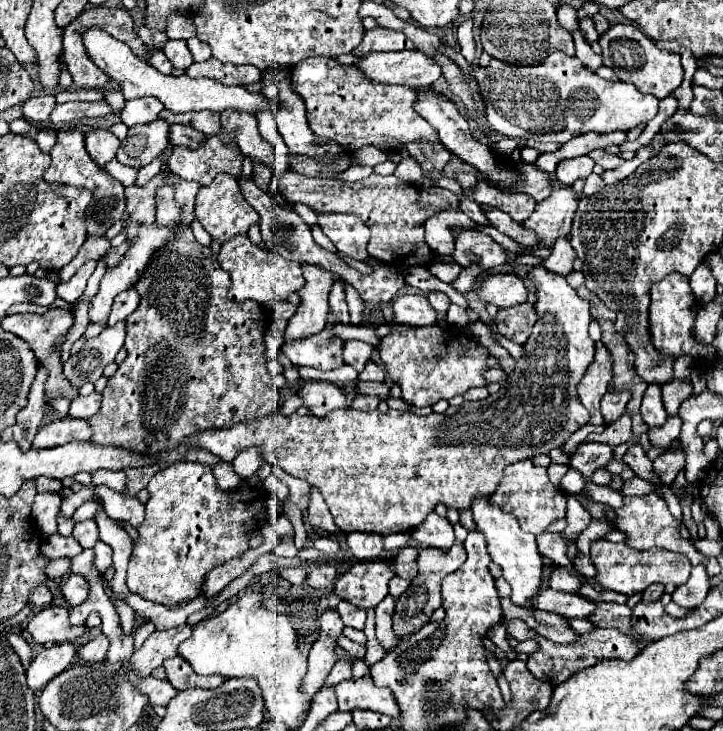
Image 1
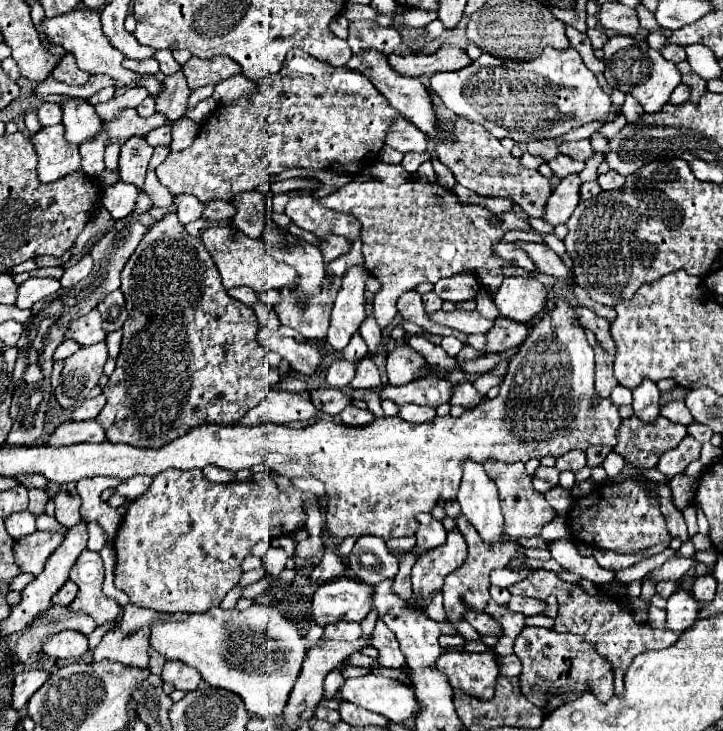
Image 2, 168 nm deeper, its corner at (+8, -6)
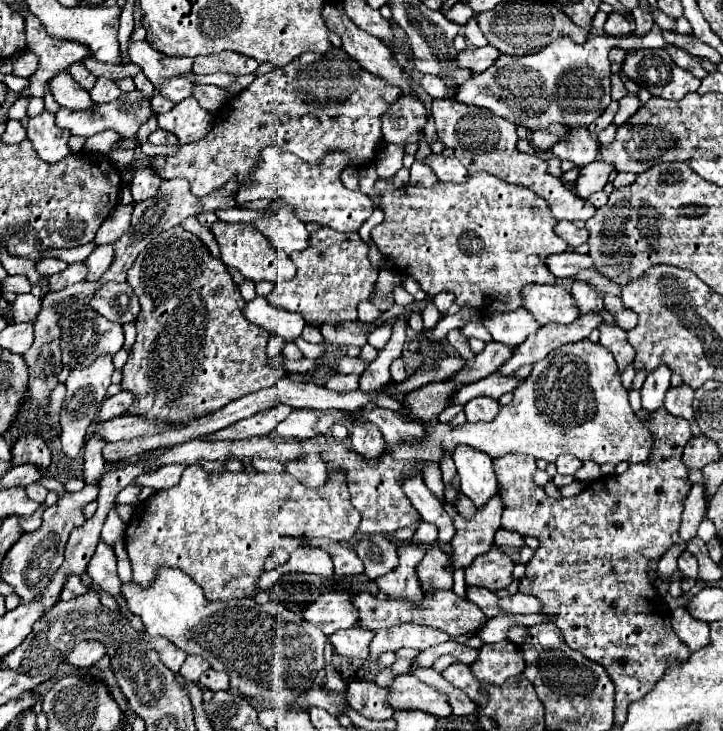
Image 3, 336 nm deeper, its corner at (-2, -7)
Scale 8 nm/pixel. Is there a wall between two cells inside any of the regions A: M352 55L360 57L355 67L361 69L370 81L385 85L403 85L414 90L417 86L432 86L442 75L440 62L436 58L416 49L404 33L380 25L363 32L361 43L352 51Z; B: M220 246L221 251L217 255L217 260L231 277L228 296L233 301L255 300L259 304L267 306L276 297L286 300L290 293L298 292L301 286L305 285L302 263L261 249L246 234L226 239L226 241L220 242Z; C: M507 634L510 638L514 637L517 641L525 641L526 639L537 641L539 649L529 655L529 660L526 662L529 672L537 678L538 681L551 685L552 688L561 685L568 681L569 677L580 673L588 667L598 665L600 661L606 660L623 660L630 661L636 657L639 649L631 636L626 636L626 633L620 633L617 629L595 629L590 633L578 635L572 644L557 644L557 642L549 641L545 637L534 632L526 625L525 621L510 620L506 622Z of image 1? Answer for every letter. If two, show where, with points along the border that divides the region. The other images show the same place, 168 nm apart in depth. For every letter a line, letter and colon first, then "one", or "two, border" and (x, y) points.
A: two, border (415, 48), (394, 51), (371, 51), (360, 58)
B: one
C: one

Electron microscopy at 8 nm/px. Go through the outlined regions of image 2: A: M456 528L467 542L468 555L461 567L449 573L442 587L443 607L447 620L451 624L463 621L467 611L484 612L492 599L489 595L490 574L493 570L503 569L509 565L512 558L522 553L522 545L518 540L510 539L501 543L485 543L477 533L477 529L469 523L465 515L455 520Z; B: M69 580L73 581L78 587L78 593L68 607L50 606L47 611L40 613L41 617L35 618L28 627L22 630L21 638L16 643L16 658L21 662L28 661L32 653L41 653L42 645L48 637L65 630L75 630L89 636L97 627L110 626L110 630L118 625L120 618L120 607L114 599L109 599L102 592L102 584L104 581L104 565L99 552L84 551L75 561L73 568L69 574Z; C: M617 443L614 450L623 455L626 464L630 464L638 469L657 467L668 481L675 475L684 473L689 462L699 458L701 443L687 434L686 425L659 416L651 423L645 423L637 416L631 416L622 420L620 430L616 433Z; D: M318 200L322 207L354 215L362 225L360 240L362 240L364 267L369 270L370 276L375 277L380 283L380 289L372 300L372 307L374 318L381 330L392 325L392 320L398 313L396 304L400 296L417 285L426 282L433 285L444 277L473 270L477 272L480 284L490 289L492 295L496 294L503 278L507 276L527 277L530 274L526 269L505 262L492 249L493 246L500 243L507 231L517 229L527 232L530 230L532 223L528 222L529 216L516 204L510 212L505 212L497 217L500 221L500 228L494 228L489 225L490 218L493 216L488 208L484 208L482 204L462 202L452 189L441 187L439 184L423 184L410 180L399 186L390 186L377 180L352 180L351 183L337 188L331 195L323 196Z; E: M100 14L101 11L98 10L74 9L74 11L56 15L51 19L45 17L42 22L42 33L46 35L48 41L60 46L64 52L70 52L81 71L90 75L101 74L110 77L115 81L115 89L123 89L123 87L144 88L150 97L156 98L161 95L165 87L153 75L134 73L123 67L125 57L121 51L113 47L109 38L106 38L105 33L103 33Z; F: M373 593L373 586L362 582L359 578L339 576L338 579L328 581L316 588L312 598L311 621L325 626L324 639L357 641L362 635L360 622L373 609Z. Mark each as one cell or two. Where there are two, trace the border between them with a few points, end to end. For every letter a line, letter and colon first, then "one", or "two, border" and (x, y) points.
A: one
B: two, border (68, 607), (67, 609), (72, 613), (84, 612), (88, 614), (97, 626)
C: two, border (687, 435), (675, 446), (668, 449), (658, 459), (656, 466)
D: one
E: one
F: two, border (359, 622), (341, 619), (329, 622), (325, 626)

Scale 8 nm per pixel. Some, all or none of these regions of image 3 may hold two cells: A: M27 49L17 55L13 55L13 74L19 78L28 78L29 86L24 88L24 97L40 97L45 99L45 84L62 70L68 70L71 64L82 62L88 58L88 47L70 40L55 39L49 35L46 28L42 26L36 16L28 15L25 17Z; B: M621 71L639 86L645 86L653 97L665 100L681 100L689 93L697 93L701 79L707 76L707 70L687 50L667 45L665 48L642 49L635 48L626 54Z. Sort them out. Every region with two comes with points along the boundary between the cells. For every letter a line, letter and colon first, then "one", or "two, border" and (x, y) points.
A: two, border (27, 49), (38, 58), (36, 70), (29, 78)
B: two, border (665, 48), (667, 54), (680, 67), (687, 69), (700, 79)

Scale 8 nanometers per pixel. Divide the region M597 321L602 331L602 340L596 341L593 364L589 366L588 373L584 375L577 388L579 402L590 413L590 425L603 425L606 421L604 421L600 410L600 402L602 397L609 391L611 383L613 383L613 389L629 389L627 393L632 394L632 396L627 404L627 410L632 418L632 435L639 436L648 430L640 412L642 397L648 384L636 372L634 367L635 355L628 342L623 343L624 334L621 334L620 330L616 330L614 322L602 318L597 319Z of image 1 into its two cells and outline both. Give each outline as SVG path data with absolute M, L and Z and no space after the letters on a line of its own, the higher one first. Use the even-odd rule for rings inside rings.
M602 318L597 321L602 331L602 342L614 361L613 389L629 389L627 393L632 394L627 410L632 418L632 435L639 436L648 430L640 412L648 384L636 372L635 355L628 342L623 343L624 334L616 330L614 322Z
M602 340L596 341L596 352L593 364L589 366L588 373L584 375L577 388L579 402L590 413L590 425L603 425L606 423L600 410L602 397L609 391L613 383L614 361Z

